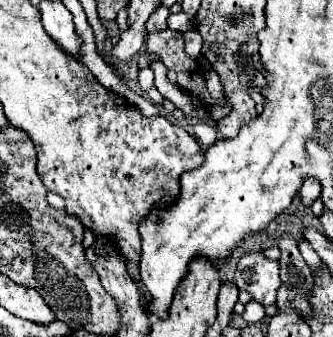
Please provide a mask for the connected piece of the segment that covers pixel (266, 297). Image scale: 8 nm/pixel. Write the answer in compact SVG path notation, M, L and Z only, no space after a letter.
M262 250L246 252L236 268L234 282L238 290L246 290L260 304L268 306L276 302L276 292L280 288L280 266L276 260L264 256Z

